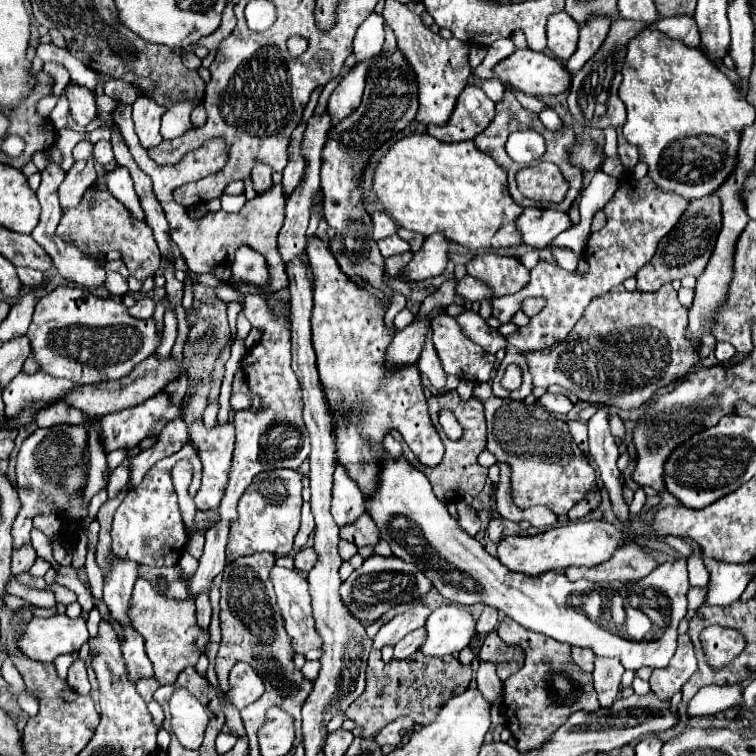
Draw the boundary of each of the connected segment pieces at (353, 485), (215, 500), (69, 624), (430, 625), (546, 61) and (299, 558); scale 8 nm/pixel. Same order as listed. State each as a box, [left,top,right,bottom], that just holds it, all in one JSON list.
[[331,465,363,527],[191,421,235,511],[19,615,89,663],[419,605,475,657],[495,49,571,97],[295,547,317,573]]

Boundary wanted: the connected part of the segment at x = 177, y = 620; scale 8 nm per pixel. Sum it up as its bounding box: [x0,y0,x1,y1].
[131,581,209,685]

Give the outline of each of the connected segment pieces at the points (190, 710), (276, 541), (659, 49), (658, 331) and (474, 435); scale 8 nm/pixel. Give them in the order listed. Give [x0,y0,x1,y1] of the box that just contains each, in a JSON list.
[[169,689,207,749],[227,469,301,557],[619,27,755,199],[525,283,697,409],[413,391,487,503]]

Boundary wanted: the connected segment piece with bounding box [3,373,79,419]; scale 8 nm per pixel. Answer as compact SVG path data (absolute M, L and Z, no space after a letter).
M19 373L11 383L3 389L3 401L5 401L5 415L17 417L23 413L25 407L29 407L35 401L55 401L59 397L65 397L73 391L73 387L79 387L77 383L71 383L67 379L55 379L47 377L45 373L25 375Z

